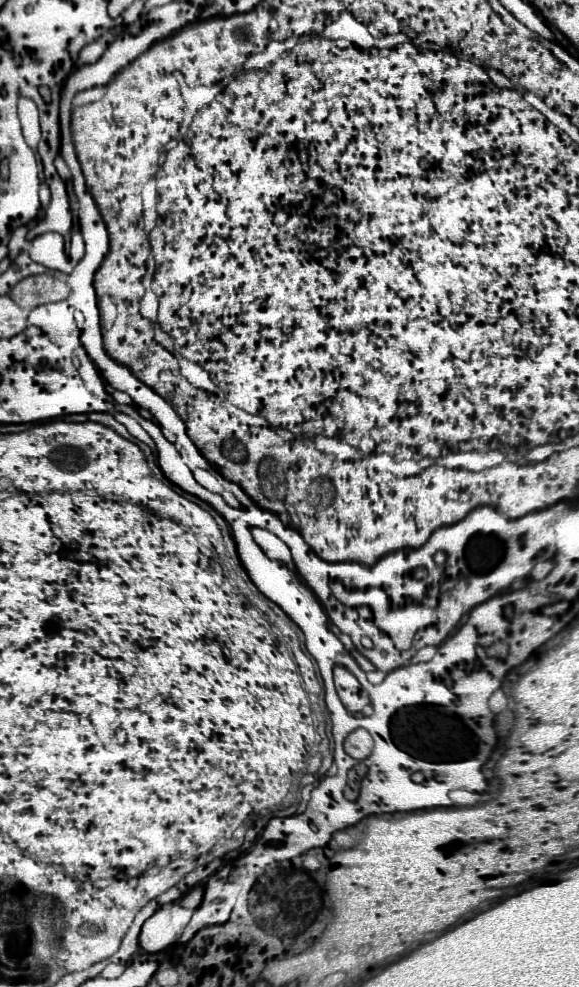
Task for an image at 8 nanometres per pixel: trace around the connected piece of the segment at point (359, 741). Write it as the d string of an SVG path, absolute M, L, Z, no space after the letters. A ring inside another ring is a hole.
M359 728L345 738L345 752L355 760L365 760L373 750L373 738L367 730Z

